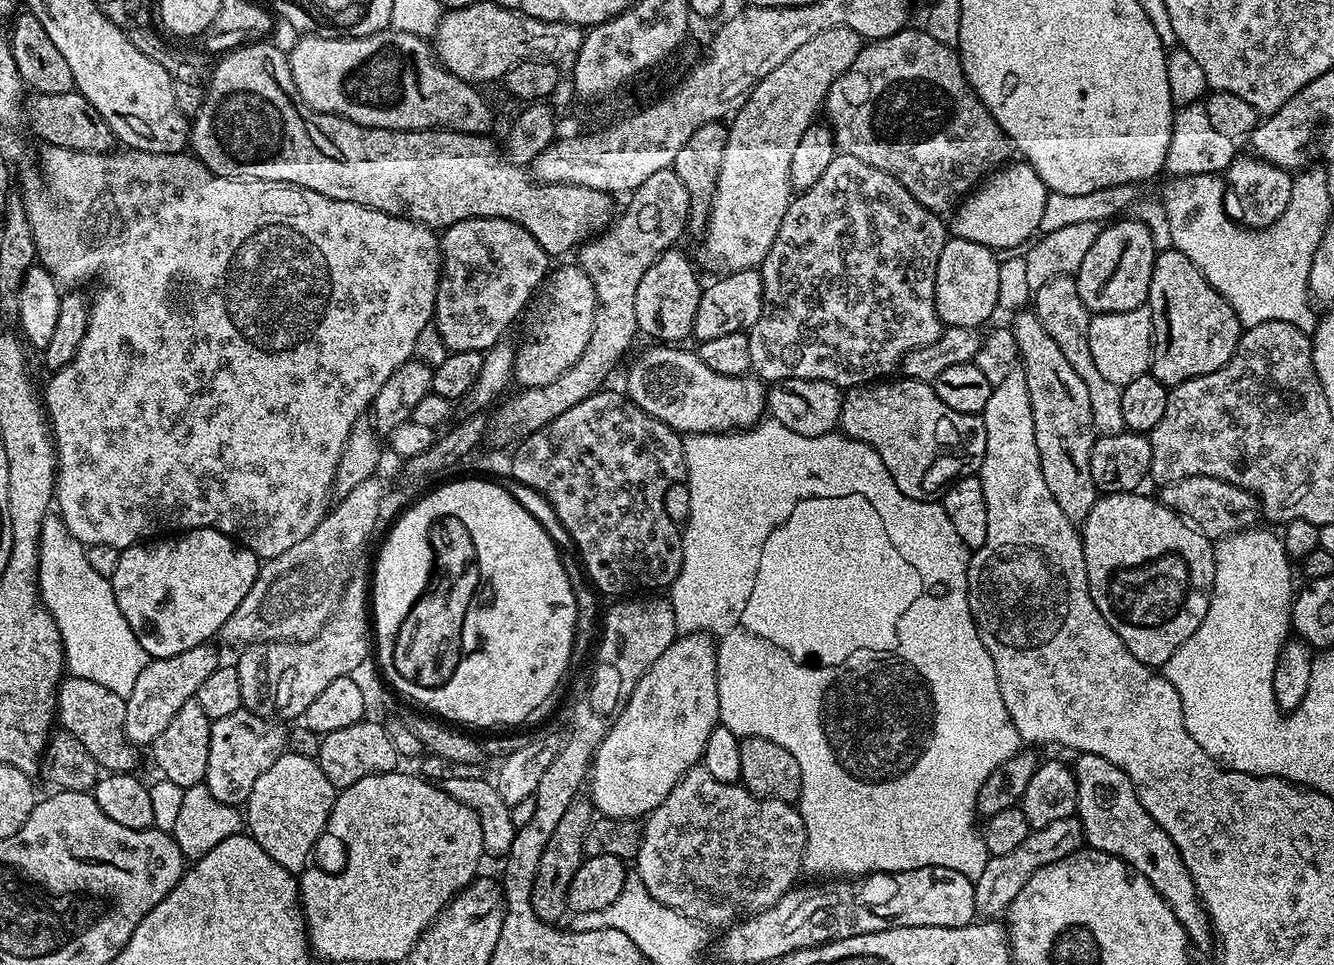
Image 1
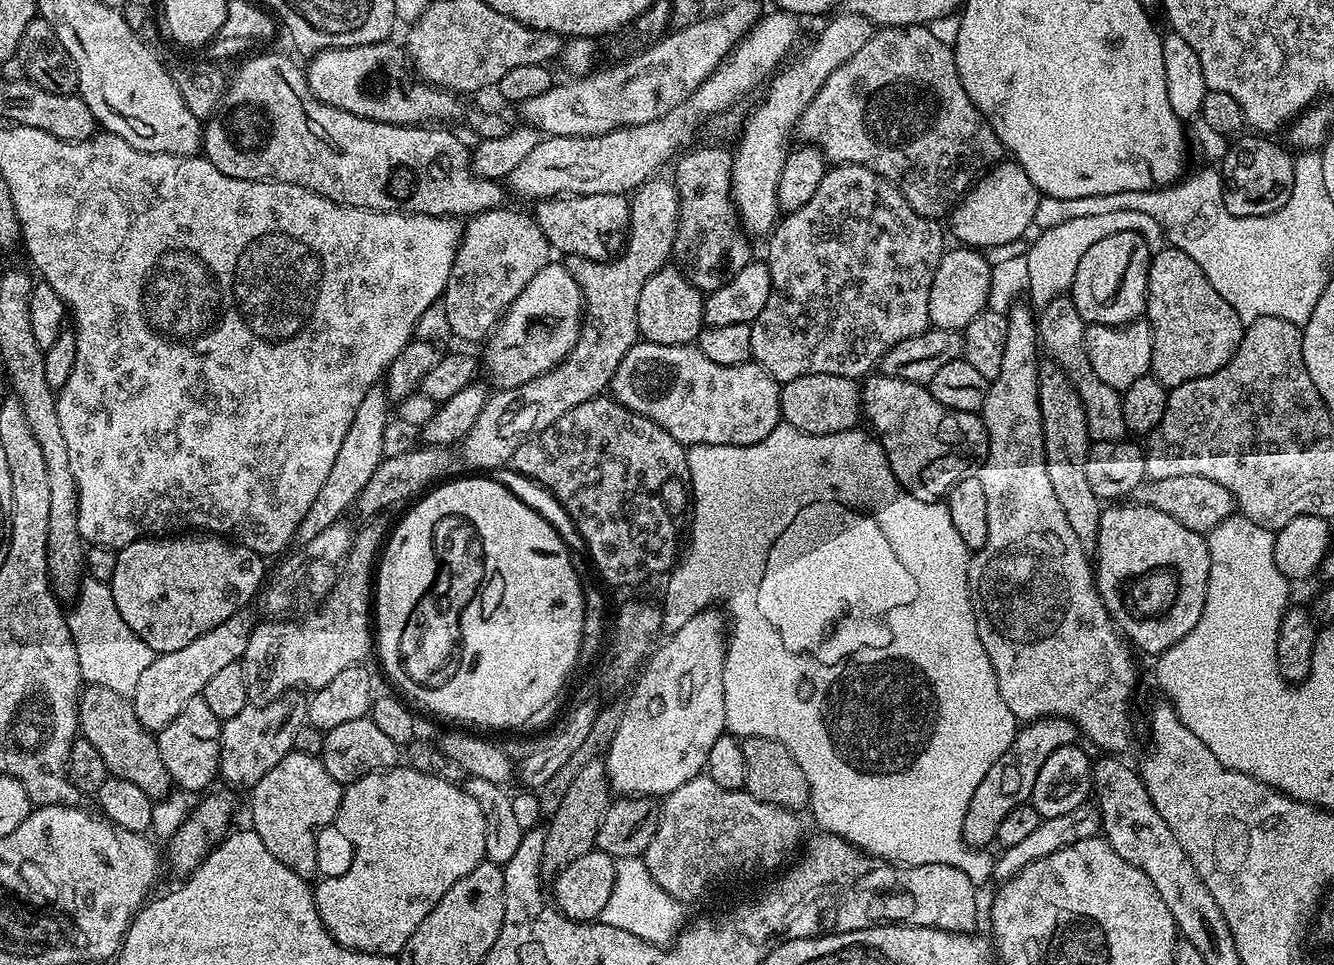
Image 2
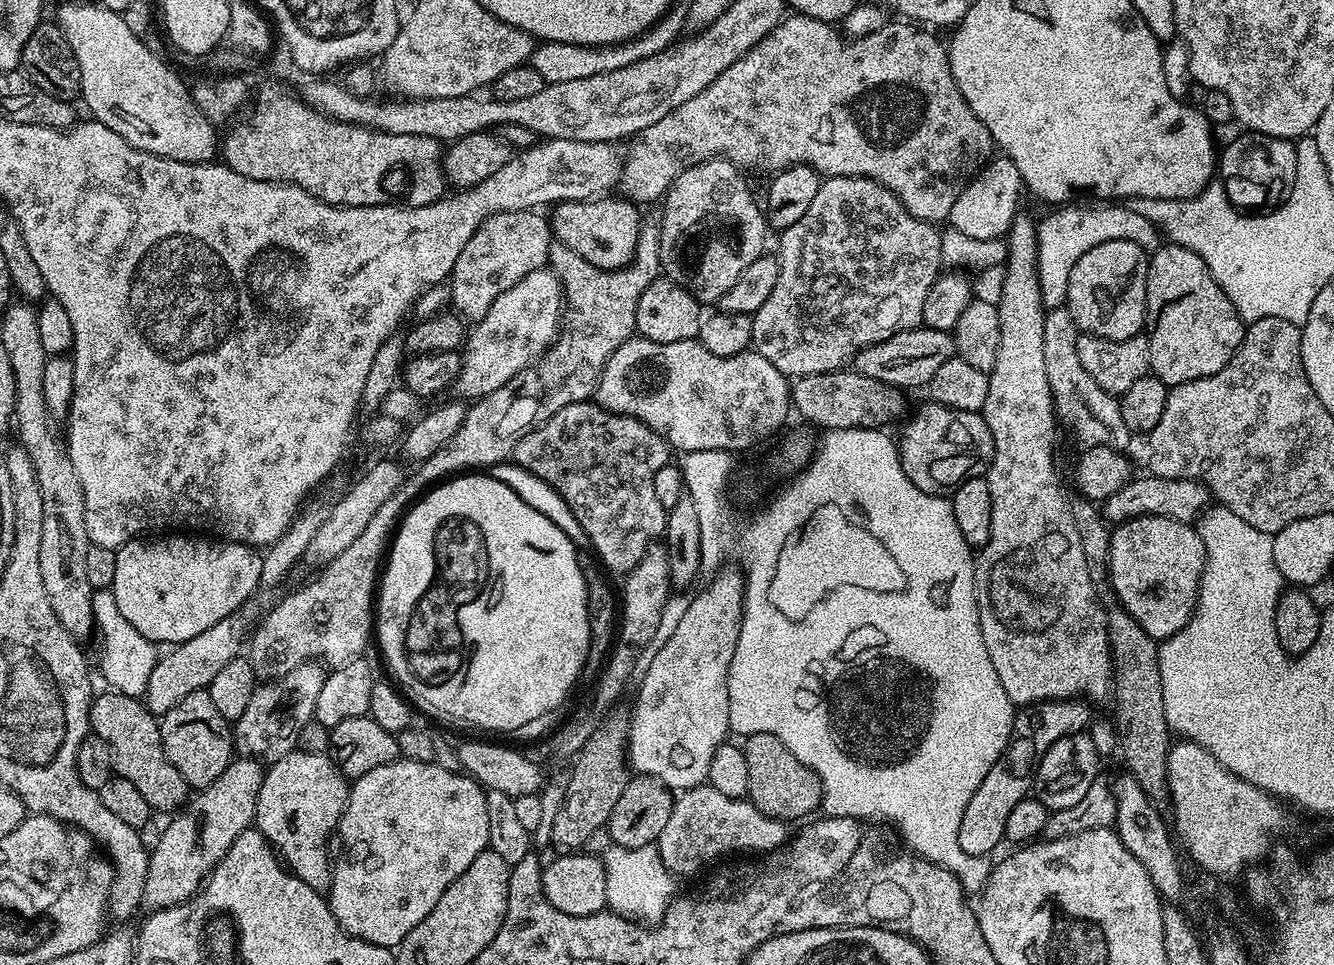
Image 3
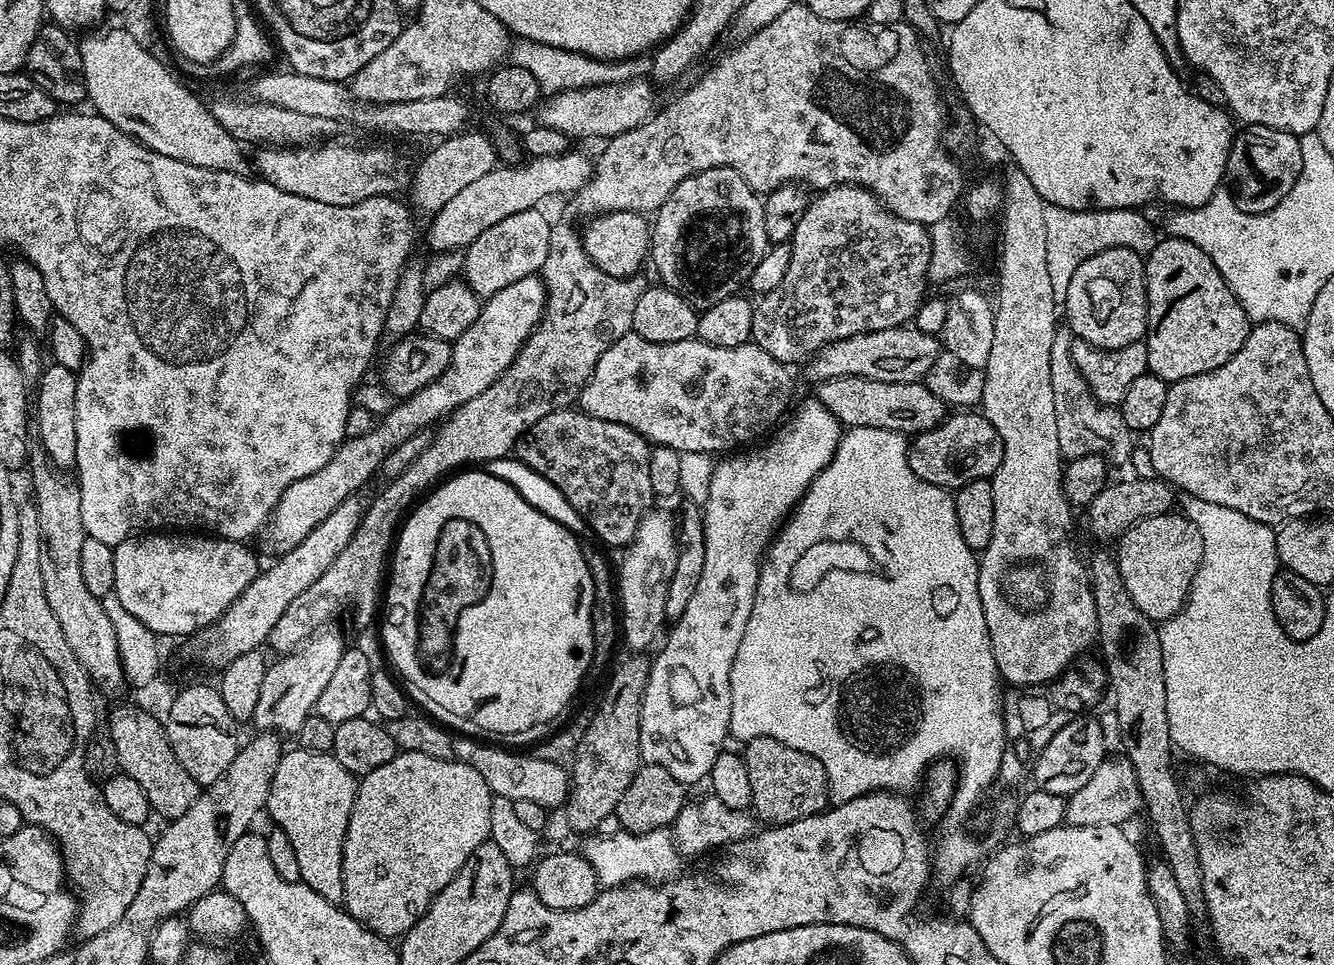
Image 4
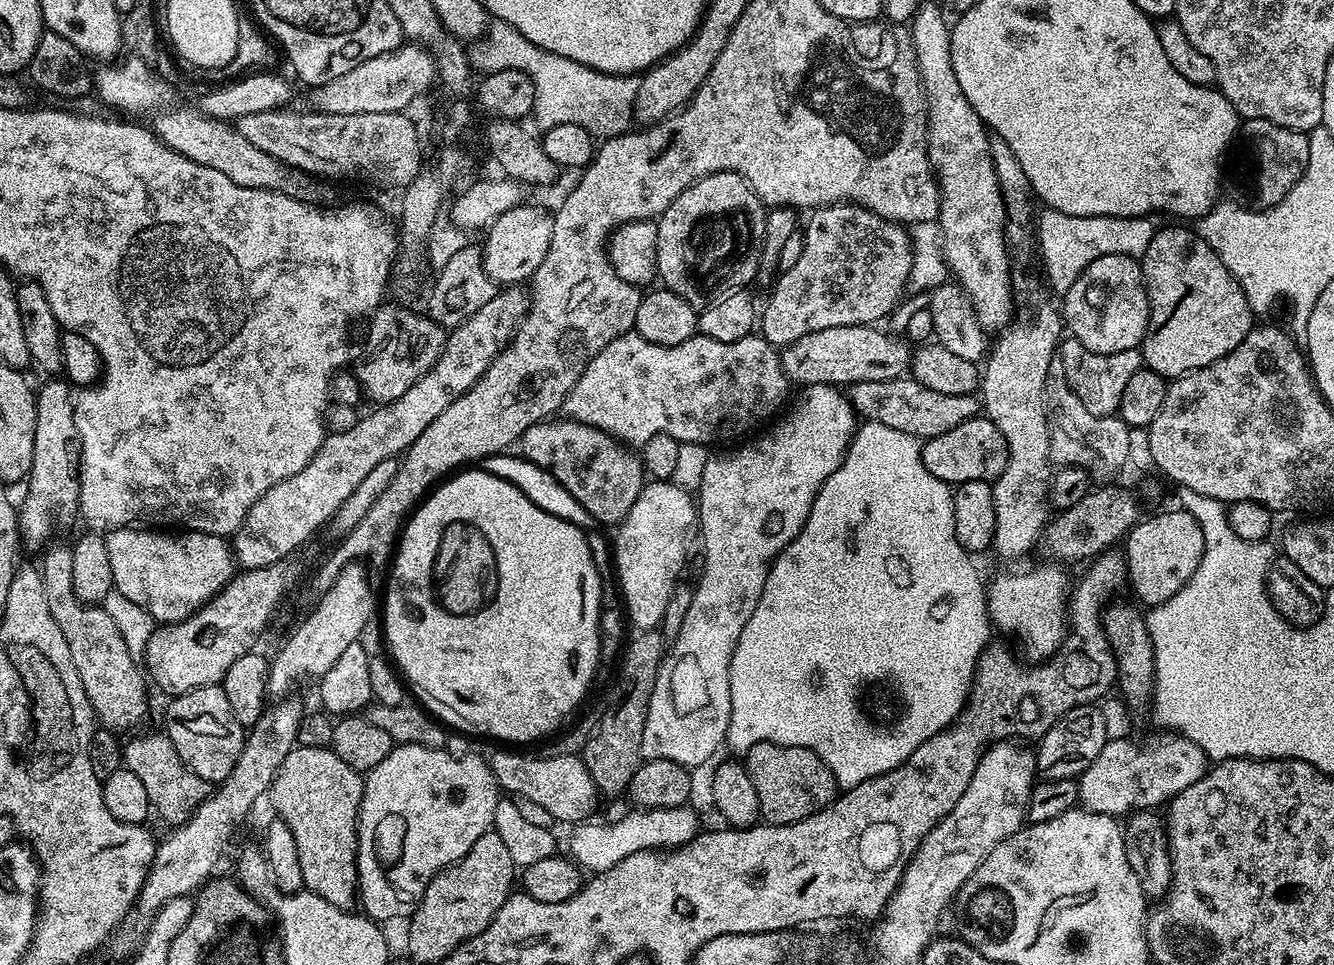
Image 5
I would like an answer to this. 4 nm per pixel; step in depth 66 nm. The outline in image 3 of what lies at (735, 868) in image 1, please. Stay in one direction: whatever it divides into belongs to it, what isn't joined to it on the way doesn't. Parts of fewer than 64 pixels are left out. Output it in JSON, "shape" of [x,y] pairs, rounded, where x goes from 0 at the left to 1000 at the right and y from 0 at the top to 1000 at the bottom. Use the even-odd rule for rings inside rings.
{"shape":[[[528,810],[522,815],[522,817],[512,818],[512,820],[504,828],[502,848],[499,851],[499,857],[497,858],[495,869],[492,872],[490,877],[495,882],[496,893],[501,898],[501,902],[504,905],[504,909],[510,910],[510,908],[519,908],[521,904],[526,903],[530,895],[535,894],[539,887],[546,887],[548,883],[570,883],[567,885],[580,883],[585,875],[588,874],[588,872],[591,869],[592,861],[591,862],[591,858],[591,855],[588,853],[588,851],[581,850],[574,844],[571,844],[571,839],[568,839],[568,835],[565,835],[563,829],[554,825],[545,825],[544,823],[541,823],[541,819],[535,819],[533,812]]]}

